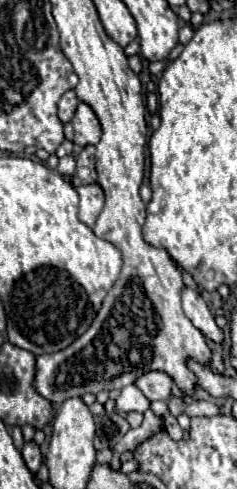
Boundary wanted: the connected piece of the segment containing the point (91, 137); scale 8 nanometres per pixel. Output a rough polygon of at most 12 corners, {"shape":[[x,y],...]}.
{"shape":[[79,104],[73,116],[79,146],[97,144],[101,126],[87,104]]}

